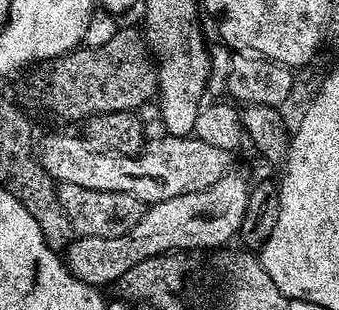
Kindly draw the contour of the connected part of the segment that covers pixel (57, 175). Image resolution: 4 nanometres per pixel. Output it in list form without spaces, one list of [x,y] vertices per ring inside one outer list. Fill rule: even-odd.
[[[57,132],[36,141],[35,158],[43,170],[57,184],[87,186],[87,190],[107,190],[119,194],[131,194],[146,205],[158,204],[167,198],[179,198],[179,194],[191,194],[215,186],[231,170],[231,153],[219,150],[192,134],[171,136],[161,134],[158,140],[150,139],[140,152],[133,156],[99,154],[85,145],[80,135],[68,136]]]

